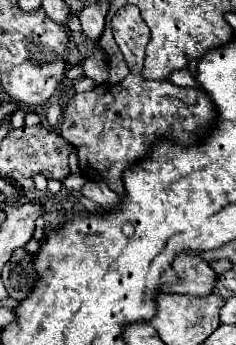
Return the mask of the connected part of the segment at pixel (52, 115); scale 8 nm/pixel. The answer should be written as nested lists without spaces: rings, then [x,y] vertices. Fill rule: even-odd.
[[[49,104],[45,110],[45,118],[52,127],[57,127],[62,118],[62,108],[59,104]]]

